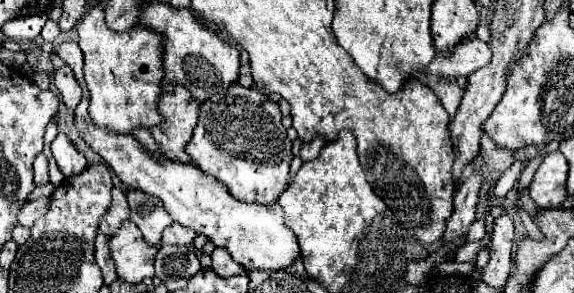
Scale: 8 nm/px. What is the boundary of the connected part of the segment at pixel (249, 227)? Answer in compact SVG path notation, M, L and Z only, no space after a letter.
M62 42L56 46L56 54L74 70L78 84L82 86L82 100L76 114L76 128L84 142L104 158L104 162L114 170L126 190L144 190L150 196L156 196L164 202L164 208L174 218L174 222L192 228L196 234L204 234L212 244L226 248L230 256L242 264L246 270L282 270L292 266L292 262L300 256L300 248L294 232L284 224L284 212L278 204L244 204L234 196L228 196L224 184L216 178L206 176L192 164L172 162L172 160L156 160L144 146L132 136L114 136L114 132L106 132L92 124L88 116L90 94L86 90L86 82L82 76L82 50L76 42Z

